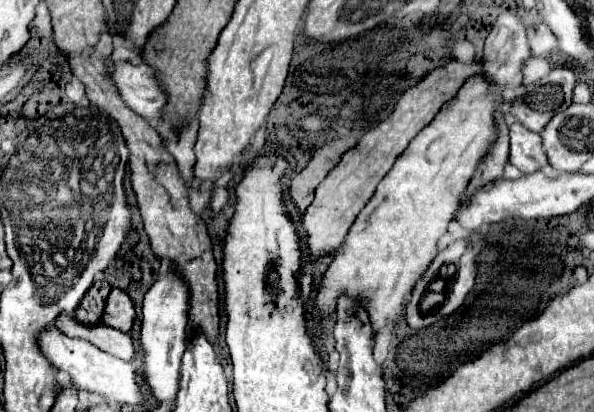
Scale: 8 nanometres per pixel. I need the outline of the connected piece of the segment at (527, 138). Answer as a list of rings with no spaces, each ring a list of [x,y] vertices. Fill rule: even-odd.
[[[519,122],[509,126],[511,130],[511,152],[509,162],[517,166],[523,174],[533,174],[539,168],[547,166],[547,156],[541,146],[541,136],[527,130]]]

